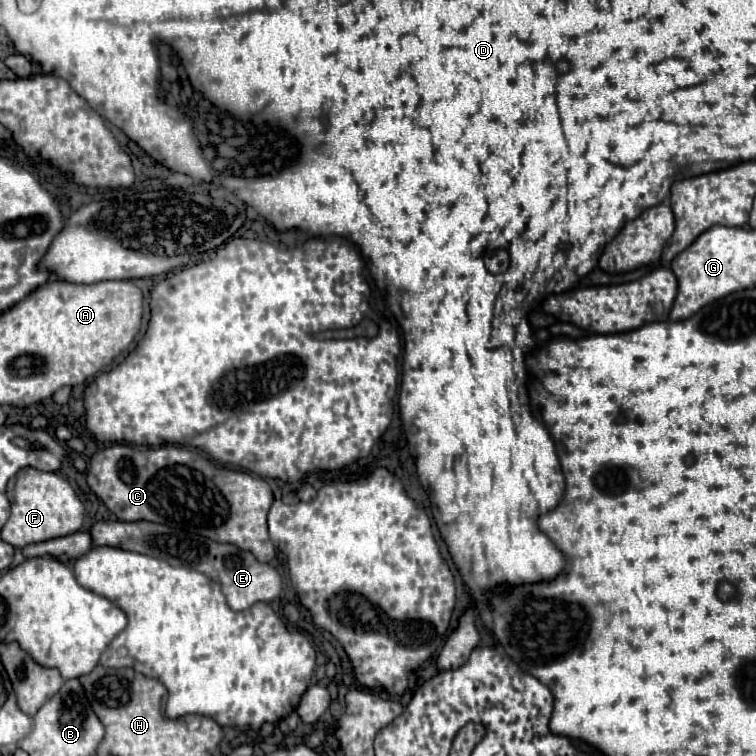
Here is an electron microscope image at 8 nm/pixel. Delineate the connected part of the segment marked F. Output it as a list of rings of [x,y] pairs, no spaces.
[[[22,468],[16,474],[12,514],[2,528],[2,540],[24,548],[34,542],[44,542],[60,536],[74,534],[84,524],[84,504],[78,500],[72,486],[58,473],[40,472],[36,468]]]

